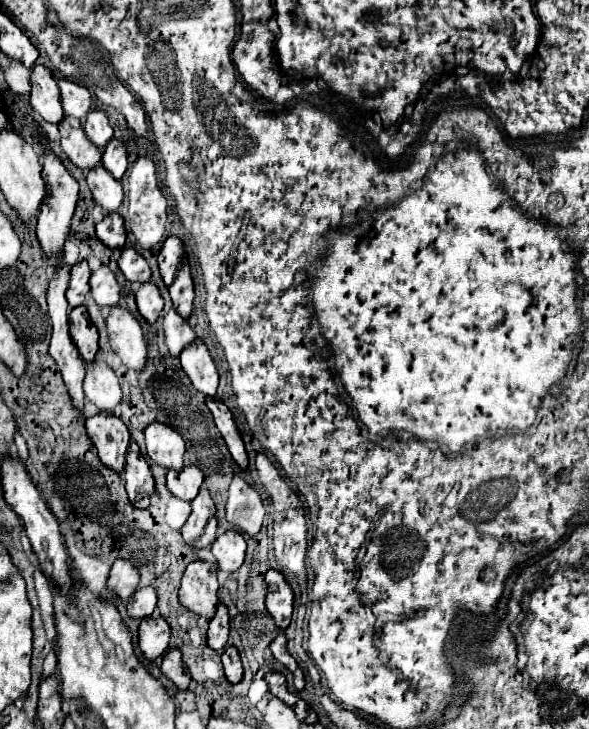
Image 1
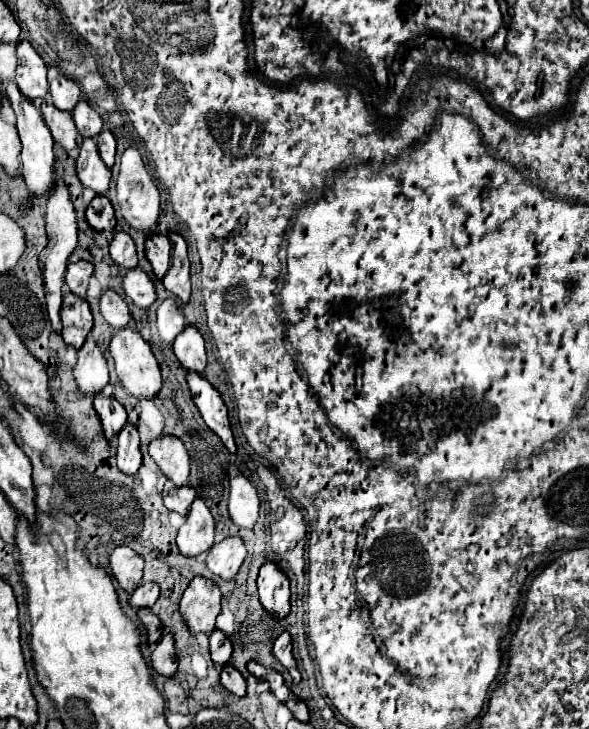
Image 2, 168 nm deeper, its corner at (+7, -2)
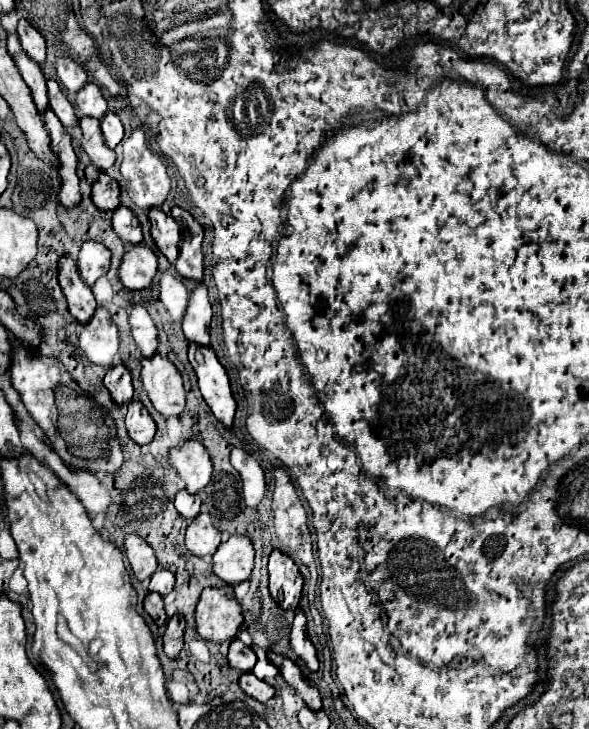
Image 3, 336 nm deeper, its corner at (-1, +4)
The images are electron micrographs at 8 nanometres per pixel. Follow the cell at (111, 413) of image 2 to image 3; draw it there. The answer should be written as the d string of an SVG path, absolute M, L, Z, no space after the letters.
M113 365L107 369L105 387L109 389L115 403L129 403L133 399L133 385L131 385L131 371L125 365Z

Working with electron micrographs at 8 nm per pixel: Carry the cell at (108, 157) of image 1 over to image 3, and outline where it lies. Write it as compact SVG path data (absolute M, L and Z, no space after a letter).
M111 111L105 113L105 117L101 119L101 129L103 129L103 135L105 135L105 143L115 149L115 145L123 139L123 125L119 121L119 117Z

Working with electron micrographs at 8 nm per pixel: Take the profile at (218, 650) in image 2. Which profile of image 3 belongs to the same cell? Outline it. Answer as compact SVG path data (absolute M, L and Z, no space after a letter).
M239 639L231 641L227 659L229 659L229 665L233 669L239 669L241 673L251 673L251 669L255 667L255 661L257 661L255 653L245 643L241 643Z

